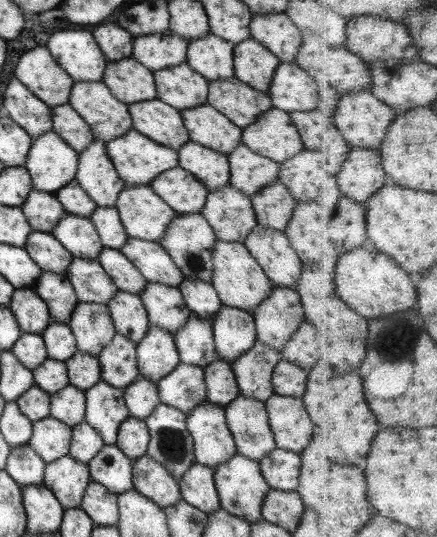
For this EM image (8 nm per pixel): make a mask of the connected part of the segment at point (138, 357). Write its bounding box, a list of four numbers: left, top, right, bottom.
[135,325,179,384]

